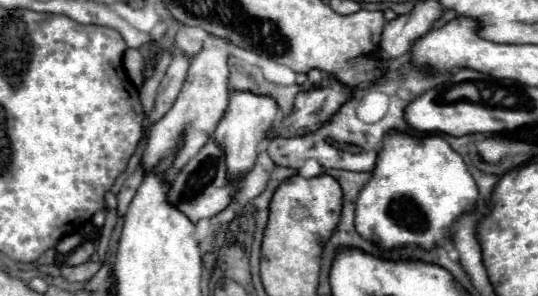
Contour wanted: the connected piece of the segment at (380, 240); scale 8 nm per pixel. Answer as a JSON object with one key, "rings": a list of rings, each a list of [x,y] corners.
{"rings":[[[390,130],[384,136],[376,168],[356,200],[356,230],[380,248],[416,244],[440,246],[450,236],[452,222],[474,208],[478,188],[462,156],[438,136],[410,136]]]}

